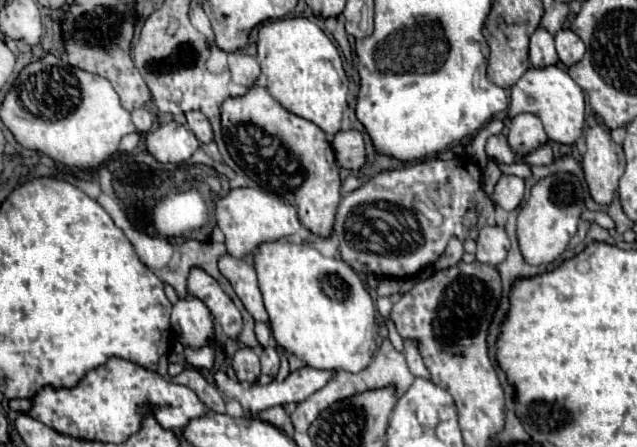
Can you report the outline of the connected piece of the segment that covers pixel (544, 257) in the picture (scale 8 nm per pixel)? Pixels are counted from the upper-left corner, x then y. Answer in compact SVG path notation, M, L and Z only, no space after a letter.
M559 173L541 179L531 189L531 197L525 203L525 207L521 207L517 217L517 239L525 263L545 265L561 257L569 239L577 231L581 209L583 209L583 187L577 177L569 173Z

